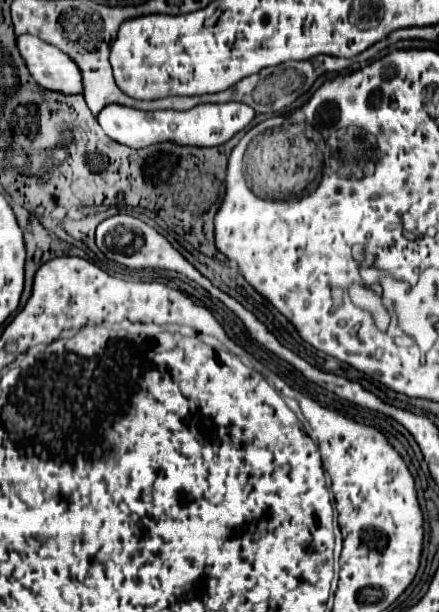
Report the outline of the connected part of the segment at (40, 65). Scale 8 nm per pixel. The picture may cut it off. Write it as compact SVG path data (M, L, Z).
M18 35L16 45L38 85L62 93L82 93L80 69L66 53L60 53L34 35Z

